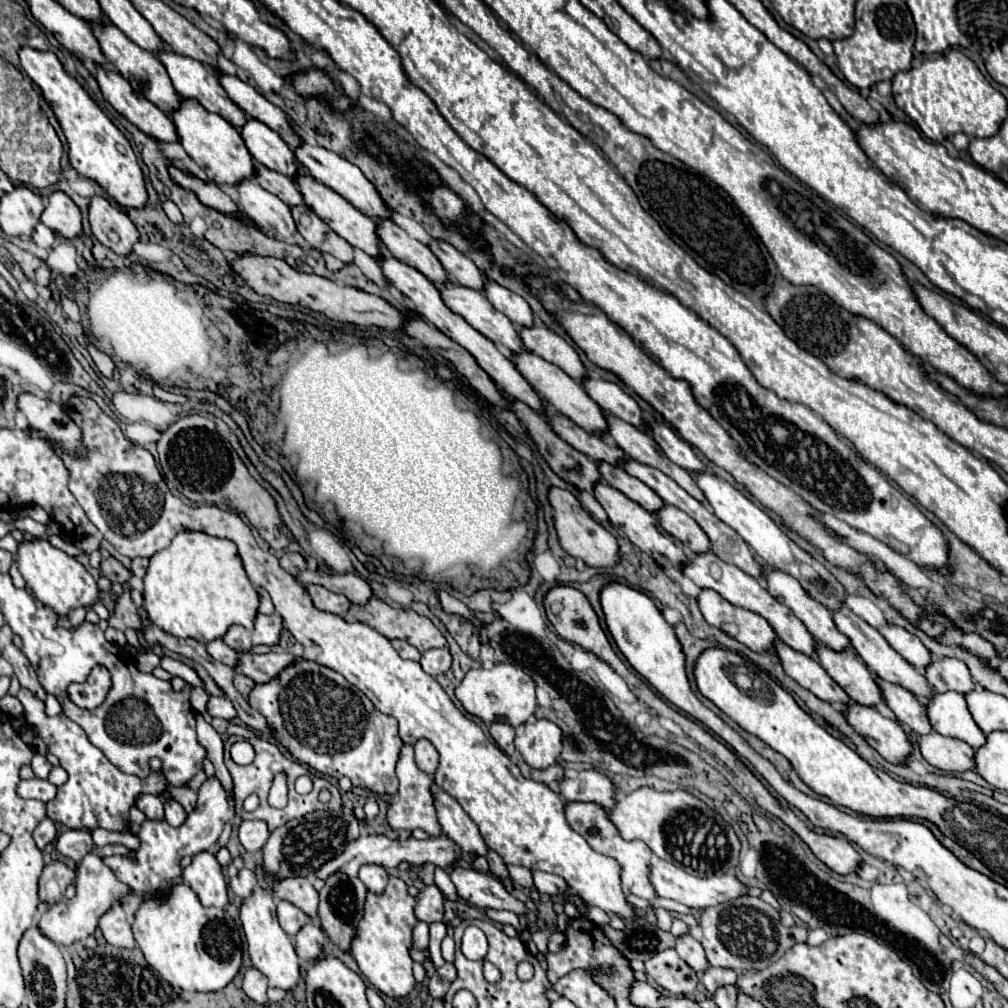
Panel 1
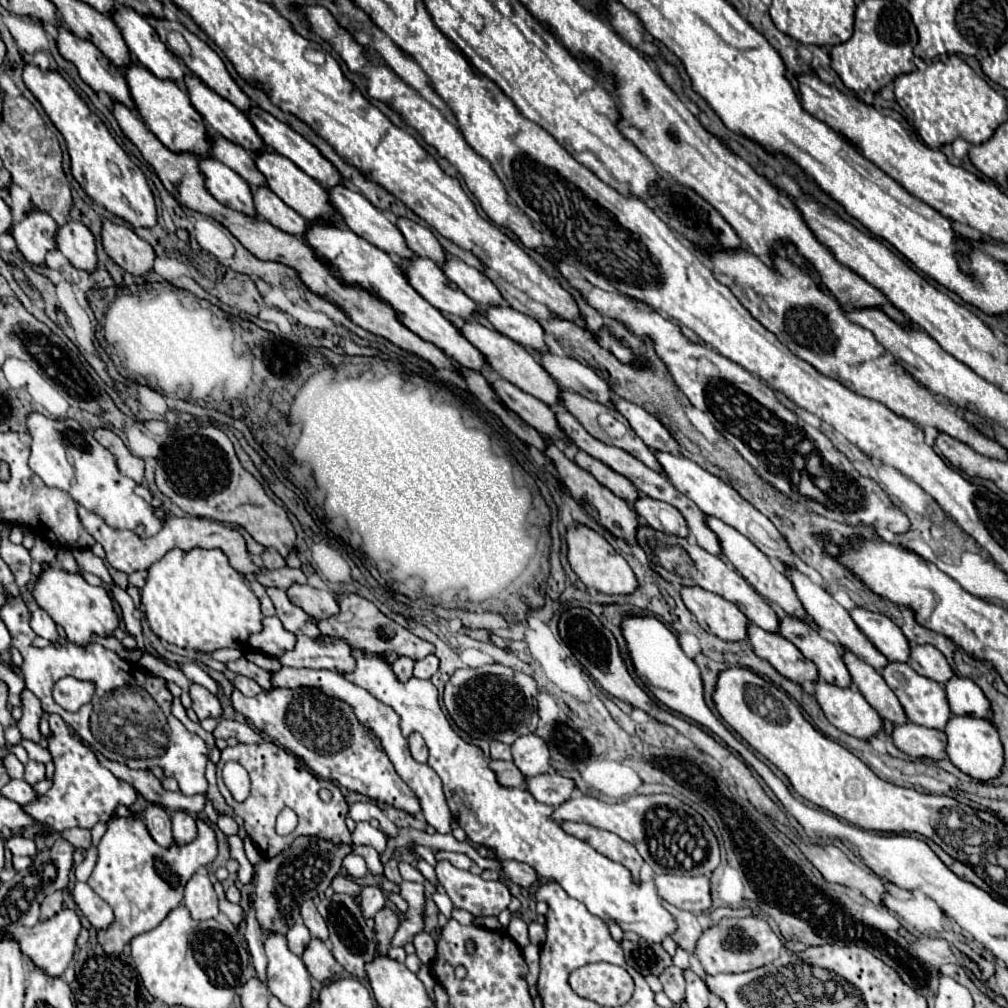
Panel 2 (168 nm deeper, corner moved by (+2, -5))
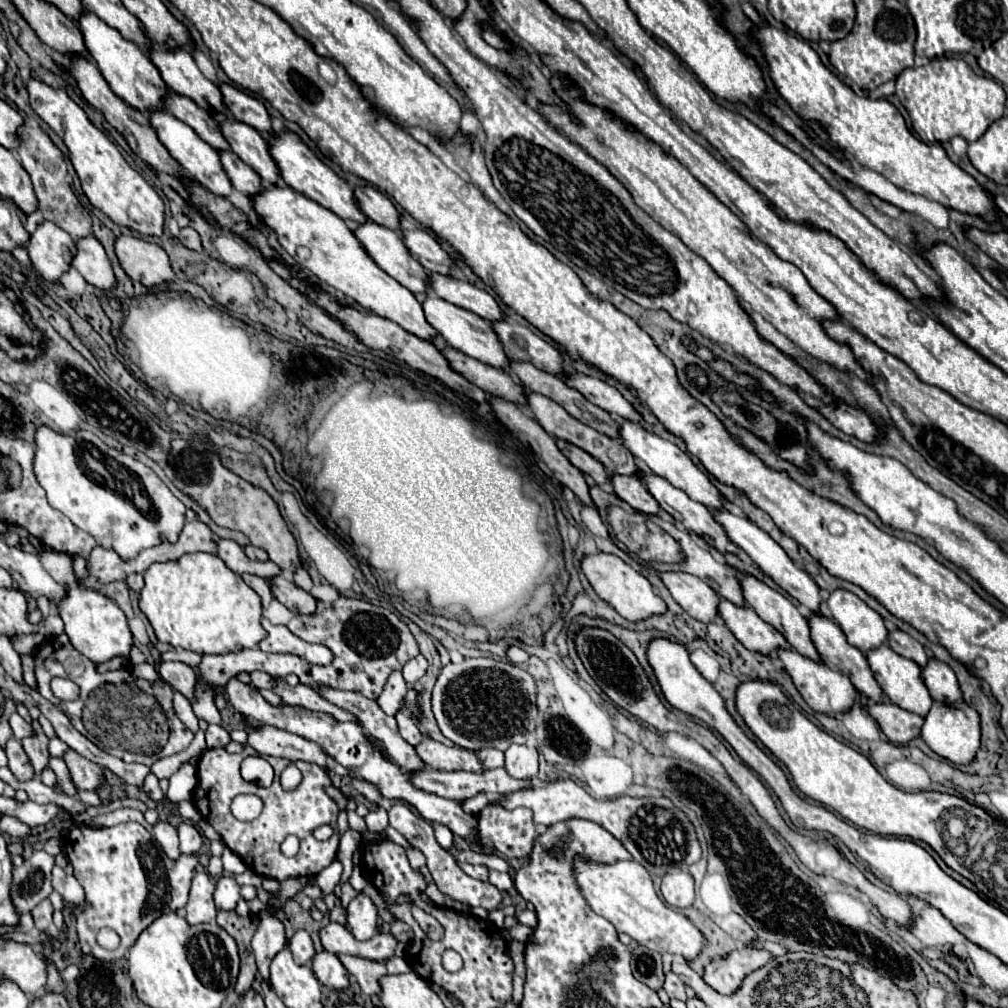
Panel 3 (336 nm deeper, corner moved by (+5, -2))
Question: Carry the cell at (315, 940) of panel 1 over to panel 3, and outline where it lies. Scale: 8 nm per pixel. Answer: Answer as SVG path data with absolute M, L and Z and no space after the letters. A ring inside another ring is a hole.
M318 951L312 957L312 971L314 971L316 979L330 989L348 987L348 971L340 963L340 959L330 951Z

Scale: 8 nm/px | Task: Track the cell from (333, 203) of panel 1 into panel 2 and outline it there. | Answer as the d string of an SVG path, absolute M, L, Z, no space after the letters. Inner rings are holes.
M265 150L265 152L257 152L253 154L255 166L257 170L265 176L267 188L273 190L287 206L291 206L295 212L299 212L305 220L309 218L325 218L327 214L333 216L333 222L341 222L341 218L337 218L337 214L333 214L333 210L329 210L329 202L325 202L325 190L321 190L321 184L317 180L313 180L311 176L307 176L301 168L297 168L289 158L273 152L273 150Z

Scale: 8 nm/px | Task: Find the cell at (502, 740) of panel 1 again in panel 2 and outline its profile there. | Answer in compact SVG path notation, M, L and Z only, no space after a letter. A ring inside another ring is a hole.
M491 742L491 758L493 760L511 760L511 748L503 742Z

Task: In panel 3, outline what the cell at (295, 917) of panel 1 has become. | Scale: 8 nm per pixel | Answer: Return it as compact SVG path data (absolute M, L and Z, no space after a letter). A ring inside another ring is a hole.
M300 929L300 931L296 931L296 933L292 935L292 939L290 939L288 947L290 947L292 957L294 957L294 961L296 961L298 965L308 963L308 961L314 957L314 953L316 953L310 933L308 933L308 931L304 931L304 929Z

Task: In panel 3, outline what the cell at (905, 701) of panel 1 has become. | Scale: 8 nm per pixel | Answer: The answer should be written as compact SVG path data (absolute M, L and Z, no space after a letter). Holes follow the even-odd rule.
M812 615L808 623L812 641L824 663L842 671L852 681L852 685L868 699L874 699L874 703L878 703L878 699L886 699L882 687L878 687L878 681L868 667L866 655L846 641L846 635L842 635L842 629L832 619Z

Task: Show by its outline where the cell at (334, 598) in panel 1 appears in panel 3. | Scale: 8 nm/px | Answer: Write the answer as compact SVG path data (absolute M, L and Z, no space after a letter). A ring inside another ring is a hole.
M282 575L272 579L272 593L282 605L286 605L294 613L312 615L316 611L318 601L308 591L304 591L294 581L290 581L290 579L282 577Z

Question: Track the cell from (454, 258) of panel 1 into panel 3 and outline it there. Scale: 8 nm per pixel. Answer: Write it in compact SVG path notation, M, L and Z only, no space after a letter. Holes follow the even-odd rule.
M368 185L356 187L354 195L368 219L374 219L374 223L382 223L382 227L390 227L392 231L402 231L400 213L386 195Z

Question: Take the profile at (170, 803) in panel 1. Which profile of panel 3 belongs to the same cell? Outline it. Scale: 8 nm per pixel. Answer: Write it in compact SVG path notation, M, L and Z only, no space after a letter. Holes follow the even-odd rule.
M182 821L176 829L178 829L178 837L180 837L180 851L198 853L202 847L202 837L200 837L198 829L190 821Z

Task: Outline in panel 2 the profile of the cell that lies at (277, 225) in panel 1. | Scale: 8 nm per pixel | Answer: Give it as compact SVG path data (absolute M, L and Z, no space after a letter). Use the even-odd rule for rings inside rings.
M197 156L199 170L205 176L207 190L225 206L241 210L243 214L257 214L253 208L253 196L249 184L223 162L211 156Z

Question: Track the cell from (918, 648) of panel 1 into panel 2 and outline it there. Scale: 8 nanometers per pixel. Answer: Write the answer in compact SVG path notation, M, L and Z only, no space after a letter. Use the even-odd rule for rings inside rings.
M861 606L851 608L849 614L857 624L857 628L887 660L897 662L909 660L909 642L905 642L905 636L891 618L885 618L883 614L875 614Z

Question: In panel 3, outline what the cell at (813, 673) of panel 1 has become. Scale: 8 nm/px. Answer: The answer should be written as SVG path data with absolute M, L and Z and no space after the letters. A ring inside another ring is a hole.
M726 599L718 605L720 617L726 621L728 629L734 633L734 637L750 651L758 651L762 655L776 653L778 647L786 647L786 639L780 631L776 631L772 625L762 621L756 611L750 605L738 607Z

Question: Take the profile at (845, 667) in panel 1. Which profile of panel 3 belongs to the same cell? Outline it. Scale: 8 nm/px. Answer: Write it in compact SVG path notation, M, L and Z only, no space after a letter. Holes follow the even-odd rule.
M746 577L742 581L742 591L746 603L752 605L752 609L758 611L758 615L766 623L778 629L800 655L806 655L808 659L822 663L822 657L818 655L814 641L810 639L808 619L802 617L800 611L782 593L770 589L754 577Z

